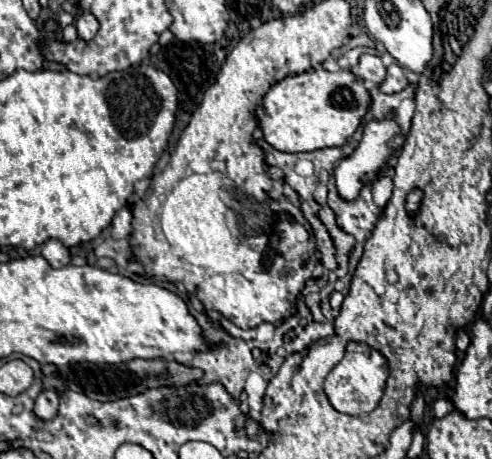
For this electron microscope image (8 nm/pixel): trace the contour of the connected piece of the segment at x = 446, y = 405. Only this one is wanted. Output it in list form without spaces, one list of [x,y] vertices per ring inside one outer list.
[[[437,399],[435,405],[433,405],[433,413],[435,413],[437,419],[445,417],[445,415],[451,413],[451,411],[453,411],[453,403],[451,403],[451,399]]]

